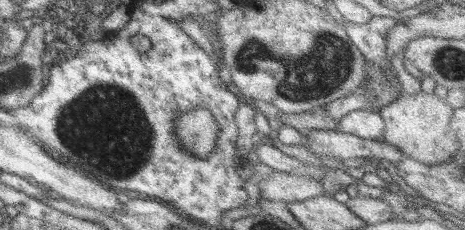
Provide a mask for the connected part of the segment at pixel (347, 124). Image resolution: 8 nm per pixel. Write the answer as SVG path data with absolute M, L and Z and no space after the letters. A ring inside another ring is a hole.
M354 110L338 120L336 129L364 140L375 140L382 134L383 122L376 111Z

